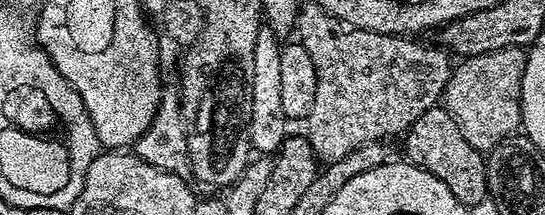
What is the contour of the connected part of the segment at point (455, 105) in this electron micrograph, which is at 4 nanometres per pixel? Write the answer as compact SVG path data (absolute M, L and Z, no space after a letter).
M501 47L501 51L464 57L452 68L441 101L471 146L489 151L520 128L521 79L526 62L526 48Z

